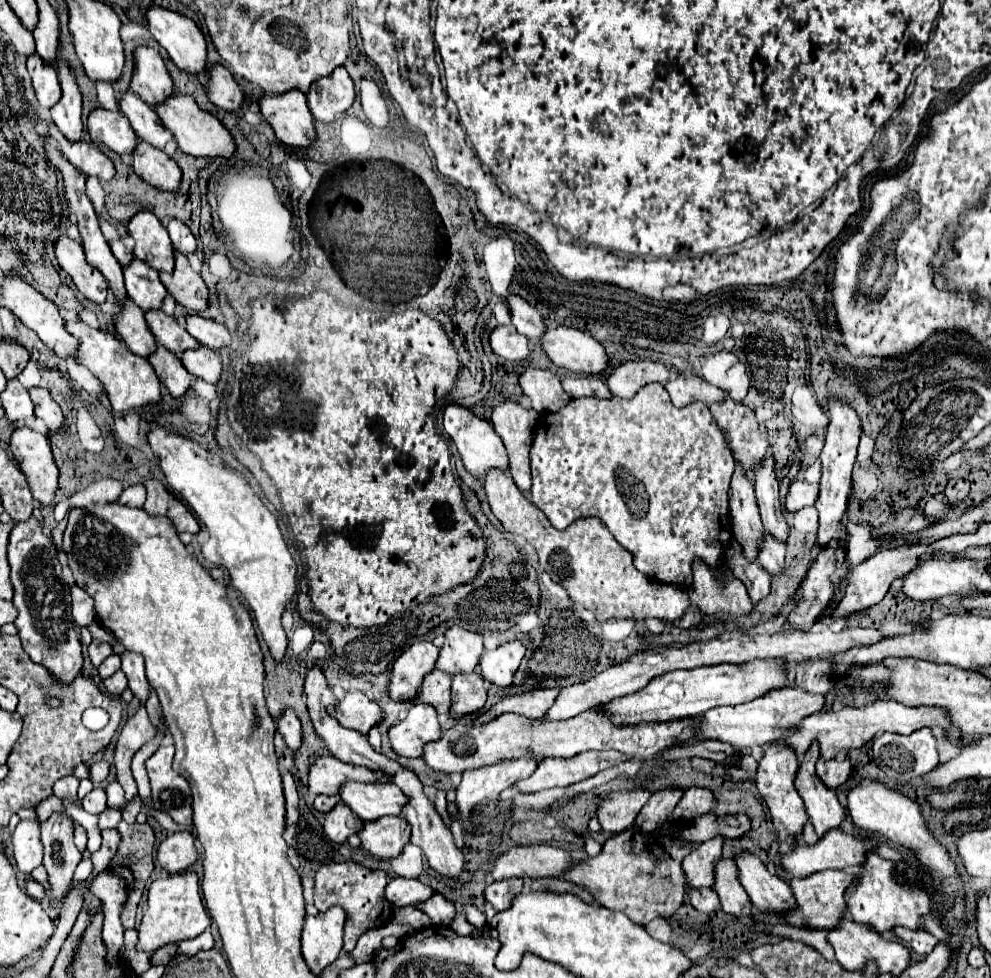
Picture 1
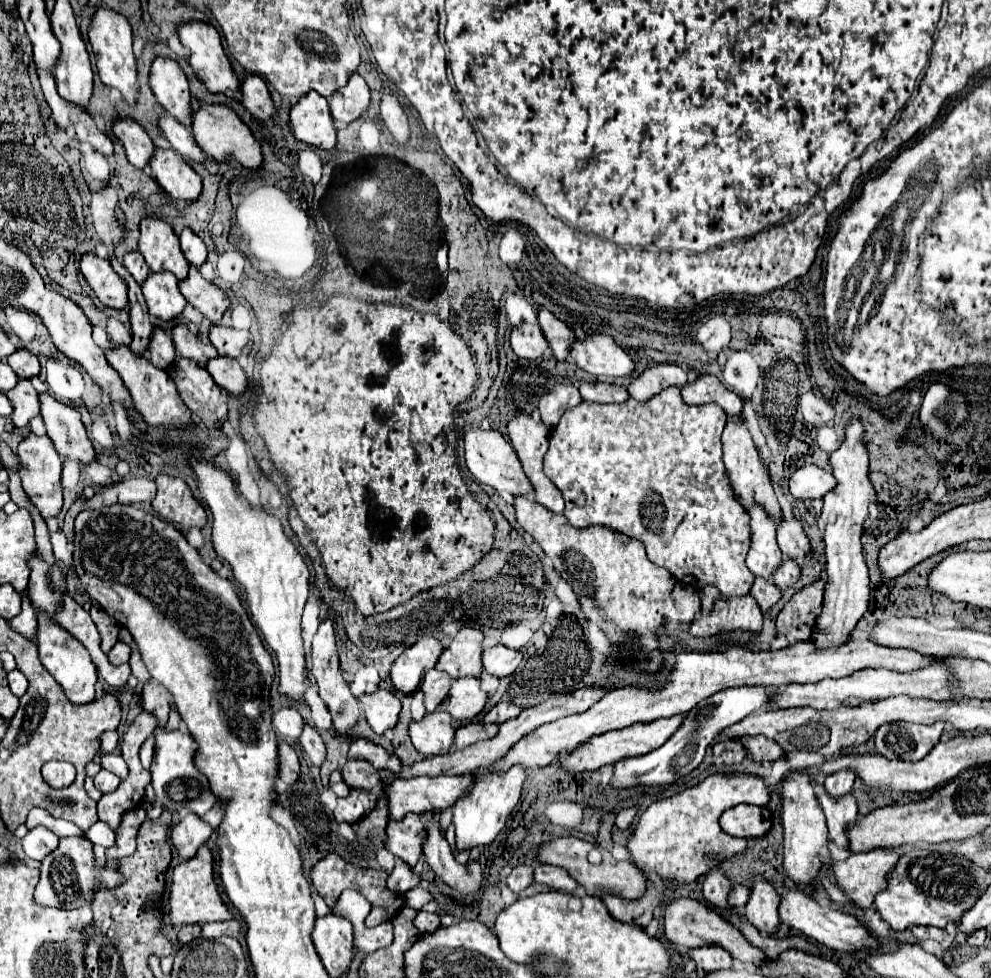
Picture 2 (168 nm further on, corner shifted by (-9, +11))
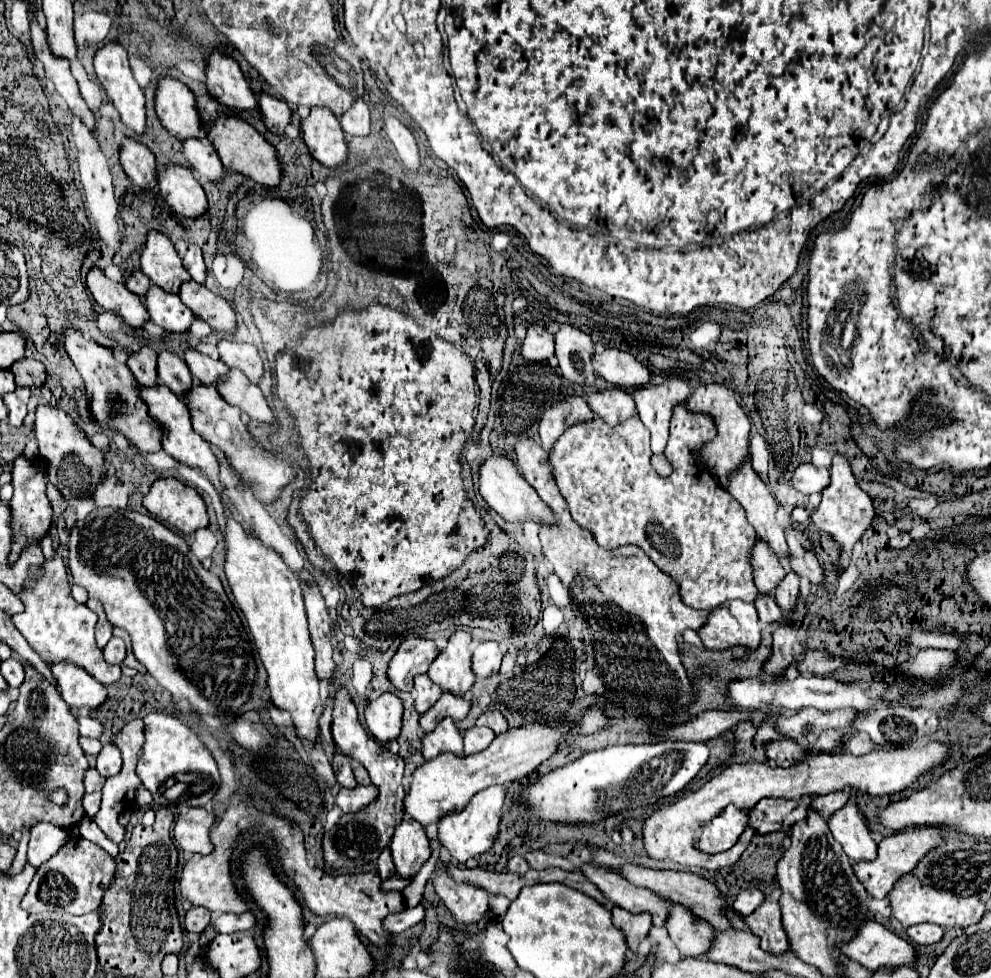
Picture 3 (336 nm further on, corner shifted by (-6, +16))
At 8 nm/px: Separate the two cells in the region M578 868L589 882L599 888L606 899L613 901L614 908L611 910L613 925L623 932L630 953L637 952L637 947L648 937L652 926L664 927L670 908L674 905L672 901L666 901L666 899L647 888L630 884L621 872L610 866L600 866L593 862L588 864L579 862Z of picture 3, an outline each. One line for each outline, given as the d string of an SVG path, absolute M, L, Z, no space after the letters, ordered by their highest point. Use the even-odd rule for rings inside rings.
M579 862L578 868L589 882L599 888L606 899L613 901L614 905L633 914L649 913L652 926L664 927L670 908L674 905L672 901L666 901L647 888L630 884L621 872L610 866Z
M614 905L612 912L613 925L623 932L627 949L630 953L637 952L637 947L648 937L652 927L652 917L649 913L633 914Z

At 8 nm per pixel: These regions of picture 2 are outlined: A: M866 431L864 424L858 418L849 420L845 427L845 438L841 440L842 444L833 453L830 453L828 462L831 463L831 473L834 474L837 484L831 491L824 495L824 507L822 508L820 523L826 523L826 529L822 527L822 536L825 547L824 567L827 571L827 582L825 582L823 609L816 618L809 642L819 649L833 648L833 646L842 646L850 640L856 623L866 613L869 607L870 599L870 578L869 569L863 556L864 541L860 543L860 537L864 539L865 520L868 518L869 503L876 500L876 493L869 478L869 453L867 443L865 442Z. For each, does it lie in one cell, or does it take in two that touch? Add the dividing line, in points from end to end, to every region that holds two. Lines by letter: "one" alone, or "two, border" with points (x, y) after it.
A: one

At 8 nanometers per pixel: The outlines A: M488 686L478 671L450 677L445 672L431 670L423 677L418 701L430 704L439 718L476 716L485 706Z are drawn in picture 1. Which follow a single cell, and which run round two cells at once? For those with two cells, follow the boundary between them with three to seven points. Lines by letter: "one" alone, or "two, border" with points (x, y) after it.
A: two, border (452, 677), (450, 695), (448, 713)

